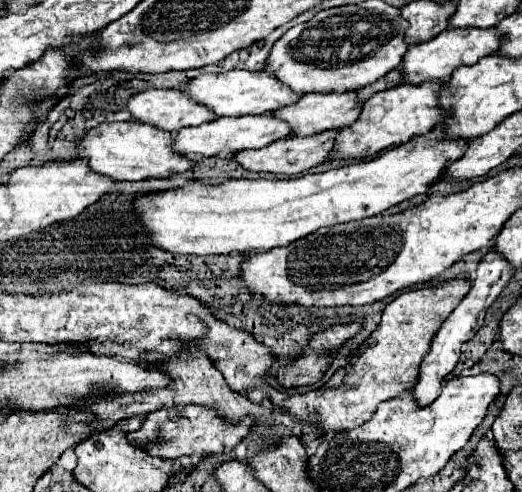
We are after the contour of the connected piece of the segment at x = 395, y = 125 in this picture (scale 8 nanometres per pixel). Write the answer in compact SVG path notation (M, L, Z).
M426 82L420 86L400 84L384 92L372 94L362 104L362 112L358 120L352 126L338 130L332 156L334 158L374 158L384 148L394 148L408 142L412 136L426 134L444 118L444 112L438 104L438 90L440 90L440 82Z

